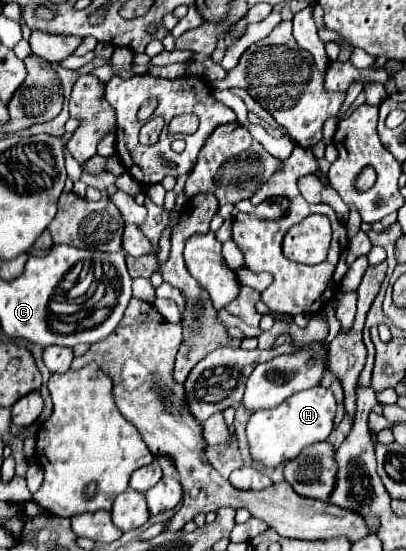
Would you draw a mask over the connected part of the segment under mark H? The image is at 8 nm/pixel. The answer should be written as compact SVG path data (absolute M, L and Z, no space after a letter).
M311 387L287 397L279 407L257 411L247 423L247 443L251 459L265 469L275 469L295 459L305 447L325 441L333 429L335 399L325 387Z

